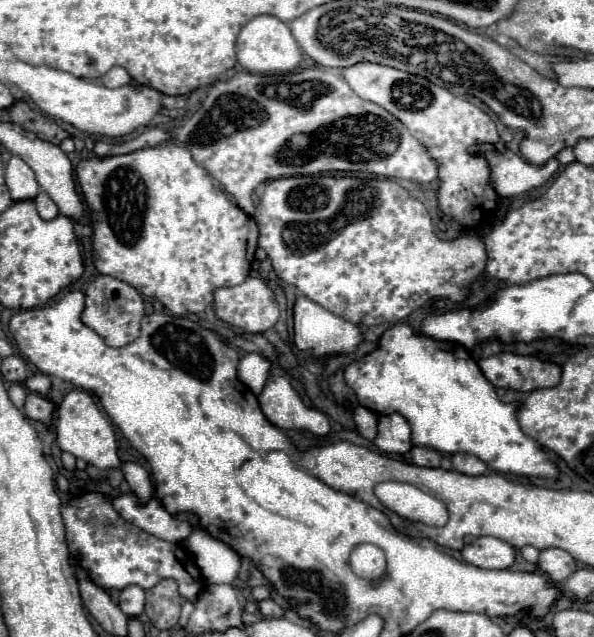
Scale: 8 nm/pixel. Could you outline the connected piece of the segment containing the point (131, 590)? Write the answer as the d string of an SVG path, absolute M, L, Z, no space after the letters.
M129 585L119 593L119 609L127 617L139 617L145 607L145 591L139 585Z

